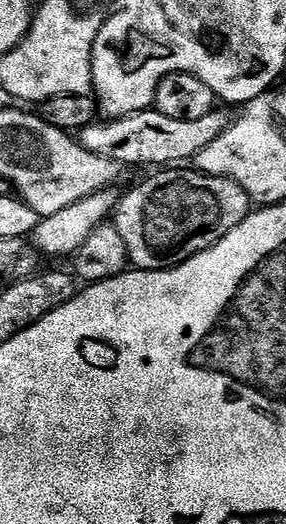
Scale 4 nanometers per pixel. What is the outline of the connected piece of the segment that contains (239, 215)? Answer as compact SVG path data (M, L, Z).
M166 167L155 173L158 174L148 178L143 185L128 190L126 194L123 192L119 196L118 207L112 214L112 224L124 238L130 265L135 270L174 269L195 257L197 253L211 249L252 212L250 196L244 191L244 187L240 187L240 183L232 179L199 173L193 167Z

